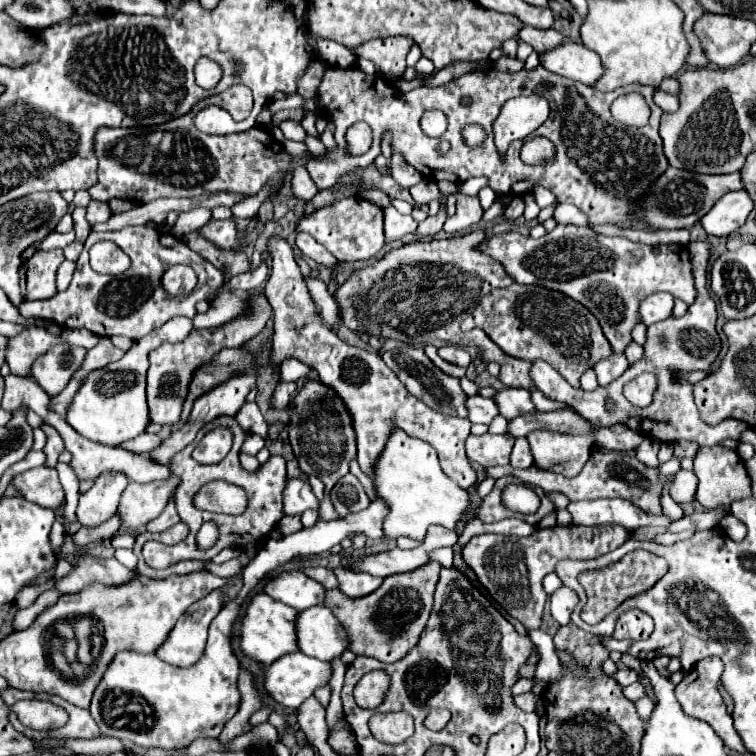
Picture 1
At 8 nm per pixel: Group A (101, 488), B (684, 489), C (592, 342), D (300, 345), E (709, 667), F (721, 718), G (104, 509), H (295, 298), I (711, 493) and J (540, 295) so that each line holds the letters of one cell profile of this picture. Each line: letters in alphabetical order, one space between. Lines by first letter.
A G
B
C J
D H
E F
I

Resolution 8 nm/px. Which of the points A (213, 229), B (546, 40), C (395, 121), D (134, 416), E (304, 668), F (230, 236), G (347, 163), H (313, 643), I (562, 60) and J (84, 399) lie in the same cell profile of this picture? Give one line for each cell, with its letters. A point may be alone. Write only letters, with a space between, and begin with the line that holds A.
A F
B
C G
D J
E
H
I

